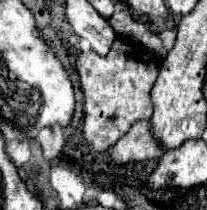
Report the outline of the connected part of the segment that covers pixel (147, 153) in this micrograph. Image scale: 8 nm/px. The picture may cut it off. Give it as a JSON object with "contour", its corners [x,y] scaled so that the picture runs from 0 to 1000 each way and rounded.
{"contour":[[[657,576],[638,614],[522,710],[522,729],[551,776],[599,786],[628,767],[754,757],[792,729],[792,700],[773,700],[773,671],[734,643],[725,576]]]}

